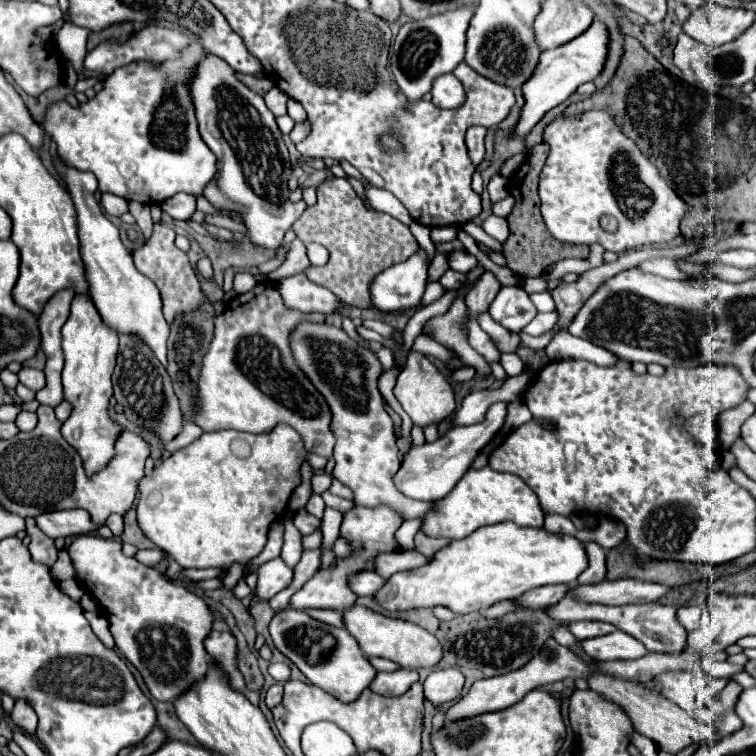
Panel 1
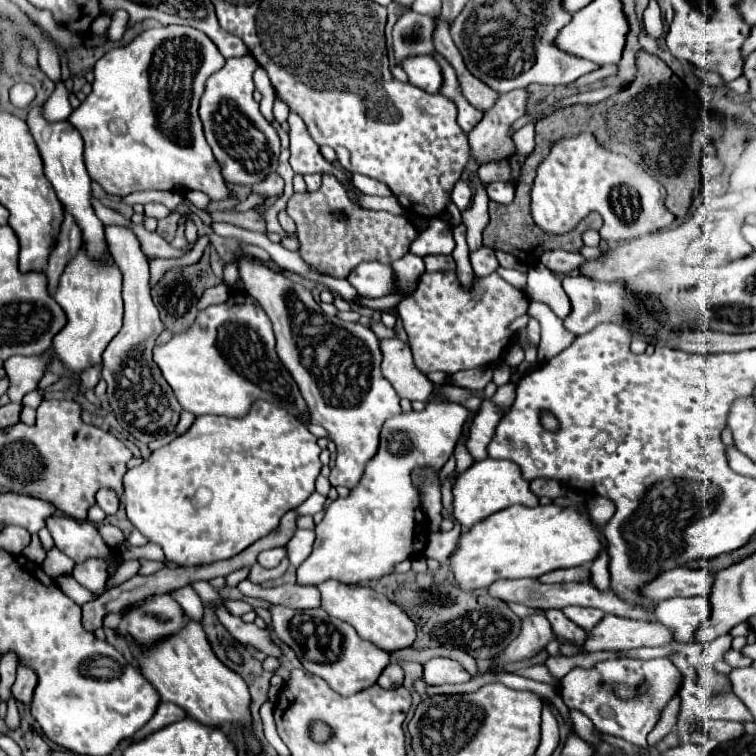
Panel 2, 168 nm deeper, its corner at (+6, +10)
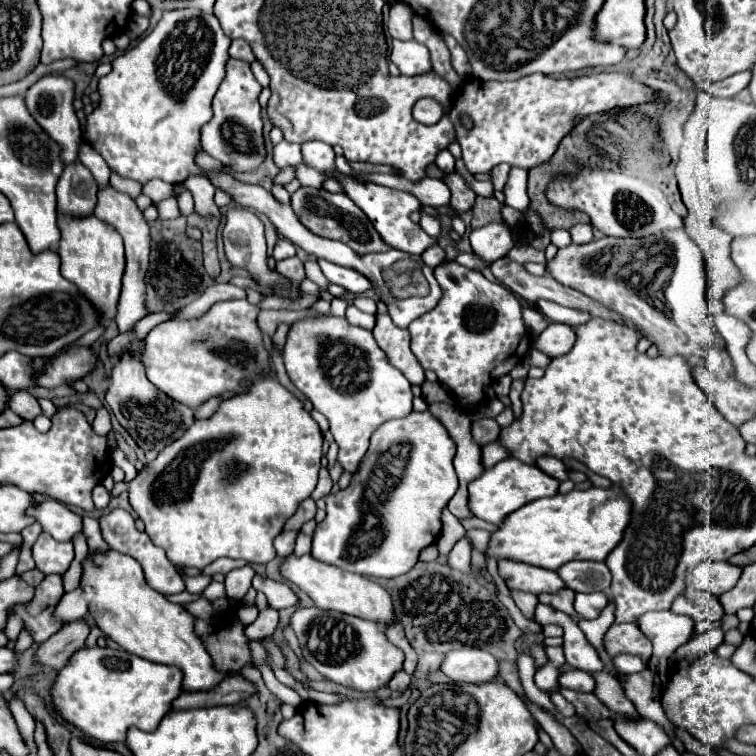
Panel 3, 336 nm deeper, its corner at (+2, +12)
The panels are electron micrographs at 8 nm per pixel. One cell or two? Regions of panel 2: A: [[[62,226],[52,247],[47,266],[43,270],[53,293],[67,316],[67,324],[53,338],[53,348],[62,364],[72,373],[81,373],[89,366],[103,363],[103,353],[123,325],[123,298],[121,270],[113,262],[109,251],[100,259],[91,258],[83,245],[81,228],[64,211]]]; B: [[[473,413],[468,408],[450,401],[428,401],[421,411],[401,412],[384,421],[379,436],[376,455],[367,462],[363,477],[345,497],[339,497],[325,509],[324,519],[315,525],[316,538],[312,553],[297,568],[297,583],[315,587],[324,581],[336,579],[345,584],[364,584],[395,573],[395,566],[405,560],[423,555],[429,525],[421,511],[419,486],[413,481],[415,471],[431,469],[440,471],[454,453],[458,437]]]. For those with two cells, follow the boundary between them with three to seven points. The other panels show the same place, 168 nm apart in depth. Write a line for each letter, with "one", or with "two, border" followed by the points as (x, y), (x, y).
A: two, border (82, 244), (59, 276), (54, 293)
B: one

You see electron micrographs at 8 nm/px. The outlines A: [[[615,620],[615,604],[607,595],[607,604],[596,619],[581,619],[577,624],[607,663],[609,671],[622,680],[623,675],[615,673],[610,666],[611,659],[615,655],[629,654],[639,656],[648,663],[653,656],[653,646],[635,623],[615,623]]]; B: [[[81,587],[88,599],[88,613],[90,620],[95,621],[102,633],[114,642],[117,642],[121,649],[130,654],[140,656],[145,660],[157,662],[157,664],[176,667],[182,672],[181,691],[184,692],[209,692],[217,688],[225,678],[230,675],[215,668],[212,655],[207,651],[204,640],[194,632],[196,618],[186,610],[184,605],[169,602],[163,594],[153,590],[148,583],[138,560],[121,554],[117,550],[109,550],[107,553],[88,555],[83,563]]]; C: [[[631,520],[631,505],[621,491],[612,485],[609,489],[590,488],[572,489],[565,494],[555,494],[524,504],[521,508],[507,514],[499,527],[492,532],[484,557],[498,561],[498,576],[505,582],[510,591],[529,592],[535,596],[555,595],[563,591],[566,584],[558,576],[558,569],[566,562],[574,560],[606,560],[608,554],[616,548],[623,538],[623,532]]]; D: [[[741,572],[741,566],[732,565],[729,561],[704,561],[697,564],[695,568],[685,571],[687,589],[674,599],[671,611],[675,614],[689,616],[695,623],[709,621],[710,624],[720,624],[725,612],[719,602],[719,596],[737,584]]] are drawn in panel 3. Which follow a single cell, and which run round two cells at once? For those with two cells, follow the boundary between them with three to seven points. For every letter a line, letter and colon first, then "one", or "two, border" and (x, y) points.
A: two, border (615, 623), (602, 636), (603, 649), (611, 658)
B: one
C: two, border (498, 561), (500, 559), (511, 559), (556, 571)
D: two, border (687, 589), (704, 589), (718, 597)

